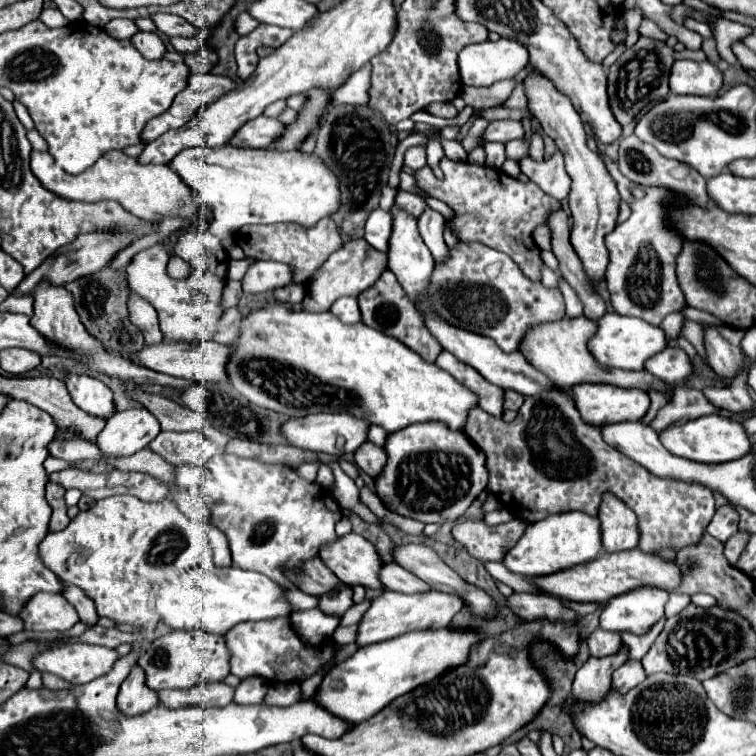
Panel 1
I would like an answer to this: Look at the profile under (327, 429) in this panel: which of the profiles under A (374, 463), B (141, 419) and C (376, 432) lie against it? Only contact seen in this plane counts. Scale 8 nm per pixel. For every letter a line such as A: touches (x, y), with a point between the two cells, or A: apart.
A: touches (359, 445)
B: apart
C: touches (365, 432)

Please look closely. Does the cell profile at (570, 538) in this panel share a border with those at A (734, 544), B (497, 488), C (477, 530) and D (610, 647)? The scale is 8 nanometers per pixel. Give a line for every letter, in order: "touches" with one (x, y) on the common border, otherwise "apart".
A: apart
B: touches (562, 512)
C: touches (515, 543)
D: apart

